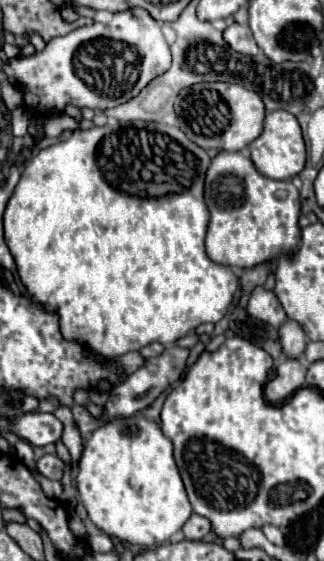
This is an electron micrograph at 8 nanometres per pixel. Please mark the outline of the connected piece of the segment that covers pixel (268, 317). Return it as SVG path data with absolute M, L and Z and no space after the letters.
M256 286L256 290L252 290L252 294L248 296L246 312L272 326L286 322L286 312L280 306L280 300L274 296L274 292L264 290L264 286Z

